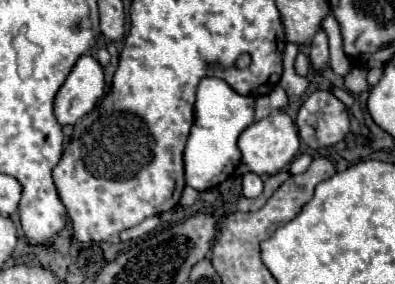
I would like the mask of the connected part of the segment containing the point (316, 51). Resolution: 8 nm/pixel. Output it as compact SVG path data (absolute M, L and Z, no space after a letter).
M320 29L318 35L314 35L310 45L310 61L316 69L324 67L328 63L328 35Z

